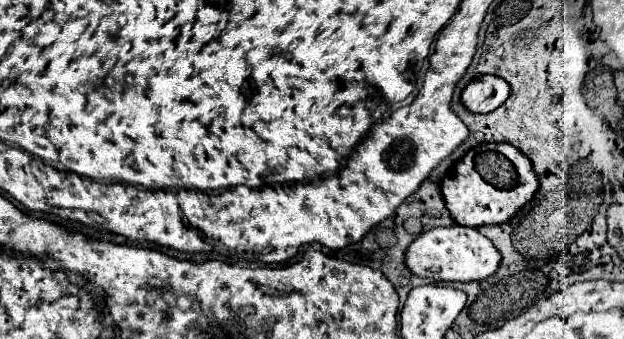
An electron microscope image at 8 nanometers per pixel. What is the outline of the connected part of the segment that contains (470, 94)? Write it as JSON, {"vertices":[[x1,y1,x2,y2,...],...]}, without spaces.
{"vertices":[[481,75,471,81,463,93,461,103,471,113,491,113,509,97,509,83,497,75]]}

